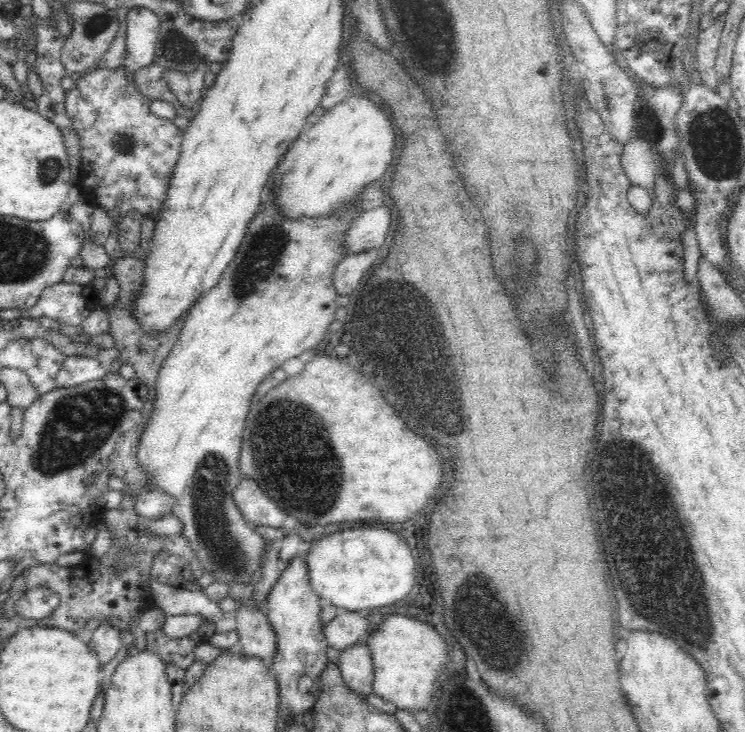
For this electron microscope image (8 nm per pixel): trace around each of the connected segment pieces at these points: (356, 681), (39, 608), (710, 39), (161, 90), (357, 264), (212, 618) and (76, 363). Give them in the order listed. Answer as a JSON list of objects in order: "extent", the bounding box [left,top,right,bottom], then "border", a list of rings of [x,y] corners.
[{"extent":[336,645,374,696],"border":[[[353,645],[340,652],[336,660],[344,683],[363,696],[373,693],[374,667],[368,650],[366,645]]]},{"extent":[16,587,59,621],"border":[[[38,587],[23,594],[23,598],[17,601],[16,611],[24,619],[40,621],[52,614],[58,608],[59,603],[59,597],[55,593],[52,593],[48,588]]]},{"extent":[694,14,724,93],"border":[[[724,14],[713,18],[712,24],[705,30],[701,30],[697,36],[697,47],[694,54],[698,62],[698,80],[717,93],[718,73],[716,73],[714,66],[716,66],[716,55],[720,46],[720,32],[722,32],[724,25]]]},{"extent":[133,63,201,121],"border":[[[156,63],[148,64],[144,68],[135,70],[133,72],[134,85],[137,90],[144,94],[151,102],[154,100],[164,100],[172,104],[176,110],[177,115],[182,115],[190,121],[196,117],[201,104],[196,104],[190,110],[181,106],[179,101],[175,98],[175,89],[173,83],[166,83],[162,79],[162,73],[165,72],[164,67],[156,65]]]},{"extent":[332,249,380,295],"border":[[[370,249],[346,256],[332,272],[332,284],[336,287],[336,292],[348,295],[358,284],[362,284],[366,280],[366,272],[374,268],[378,254],[380,250]]]},{"extent":[150,579,225,623],"border":[[[150,579],[150,591],[152,591],[152,599],[165,615],[196,614],[202,616],[209,623],[220,622],[225,617],[219,605],[209,600],[202,590],[188,591],[162,585],[156,580]]]},{"extent":[55,356,105,388],"border":[[[66,356],[55,379],[56,387],[72,388],[92,380],[100,380],[105,374],[100,361],[92,357]]]}]

